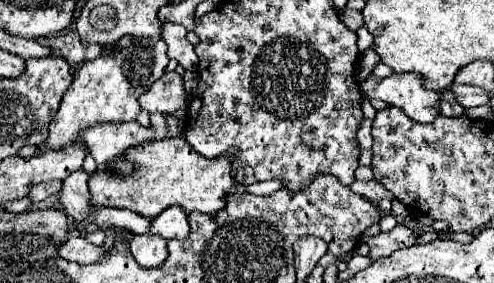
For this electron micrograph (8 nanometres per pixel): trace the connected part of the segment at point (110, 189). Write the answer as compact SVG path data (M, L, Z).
M171 137L165 141L145 141L137 147L129 147L123 155L125 161L133 163L133 175L113 173L113 161L89 177L89 203L95 207L117 207L139 213L147 219L157 217L167 207L181 207L187 213L199 211L205 215L217 213L225 205L229 189L235 185L231 179L229 157L207 159L191 149L183 137Z

